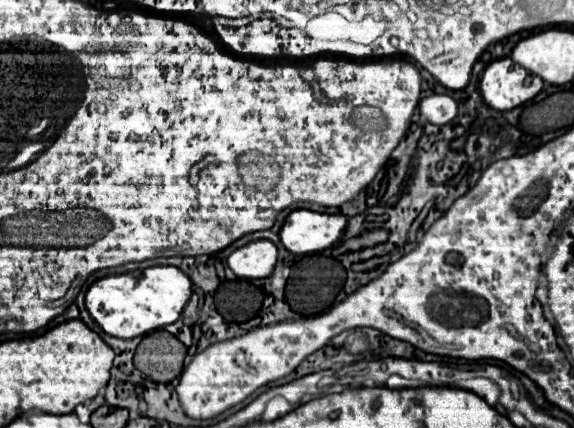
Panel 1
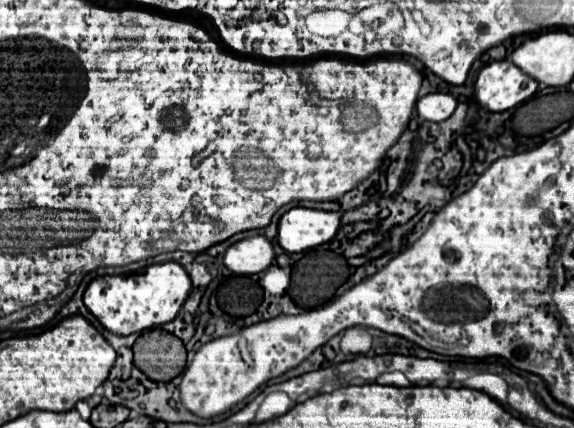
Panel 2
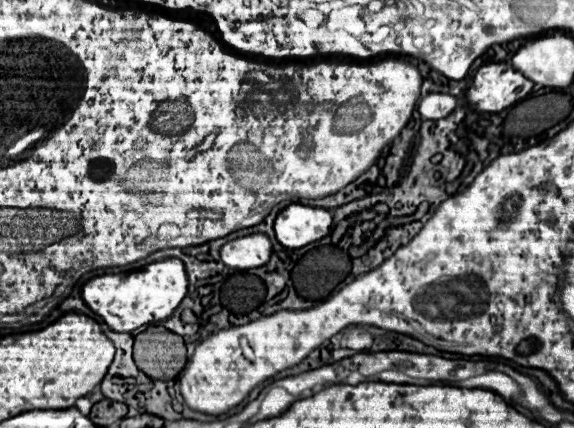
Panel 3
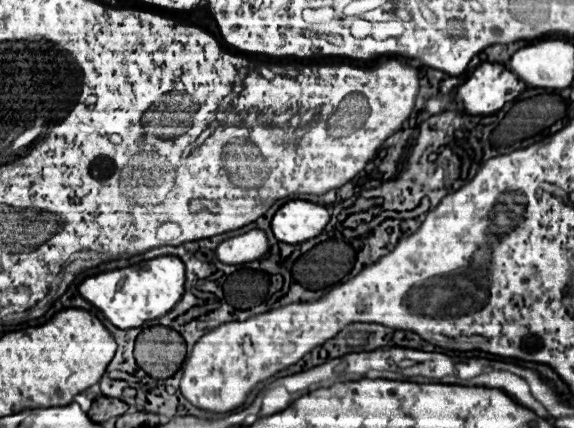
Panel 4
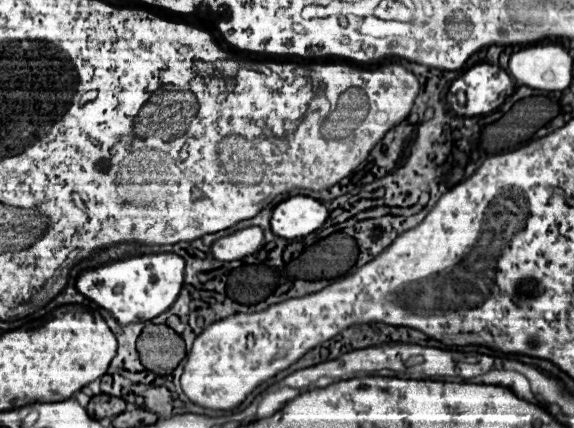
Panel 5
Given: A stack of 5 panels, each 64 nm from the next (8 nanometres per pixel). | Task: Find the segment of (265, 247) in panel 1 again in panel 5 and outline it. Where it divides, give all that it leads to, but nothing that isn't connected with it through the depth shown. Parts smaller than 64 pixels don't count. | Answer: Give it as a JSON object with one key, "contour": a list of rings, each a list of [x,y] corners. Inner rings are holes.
{"contour":[[[250,226],[250,228],[236,230],[234,234],[216,240],[210,246],[210,252],[218,260],[240,260],[242,256],[250,256],[250,252],[258,252],[262,244],[264,244],[262,228]]]}

